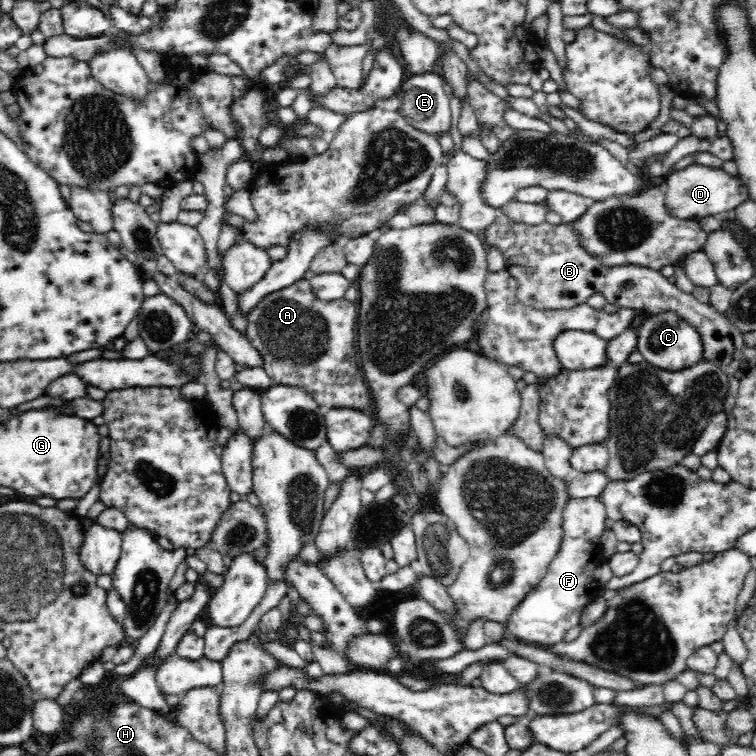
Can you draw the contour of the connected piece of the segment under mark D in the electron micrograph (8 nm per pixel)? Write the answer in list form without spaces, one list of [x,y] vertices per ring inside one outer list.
[[[692,163],[684,170],[670,173],[664,178],[664,203],[666,210],[676,218],[697,222],[707,216],[721,216],[729,210],[734,210],[742,202],[750,199],[746,185],[739,176],[732,176],[722,168],[713,168]]]

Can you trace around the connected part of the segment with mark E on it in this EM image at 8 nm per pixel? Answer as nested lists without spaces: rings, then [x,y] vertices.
[[[436,73],[409,74],[401,88],[401,111],[418,130],[437,139],[452,128],[450,98]]]

